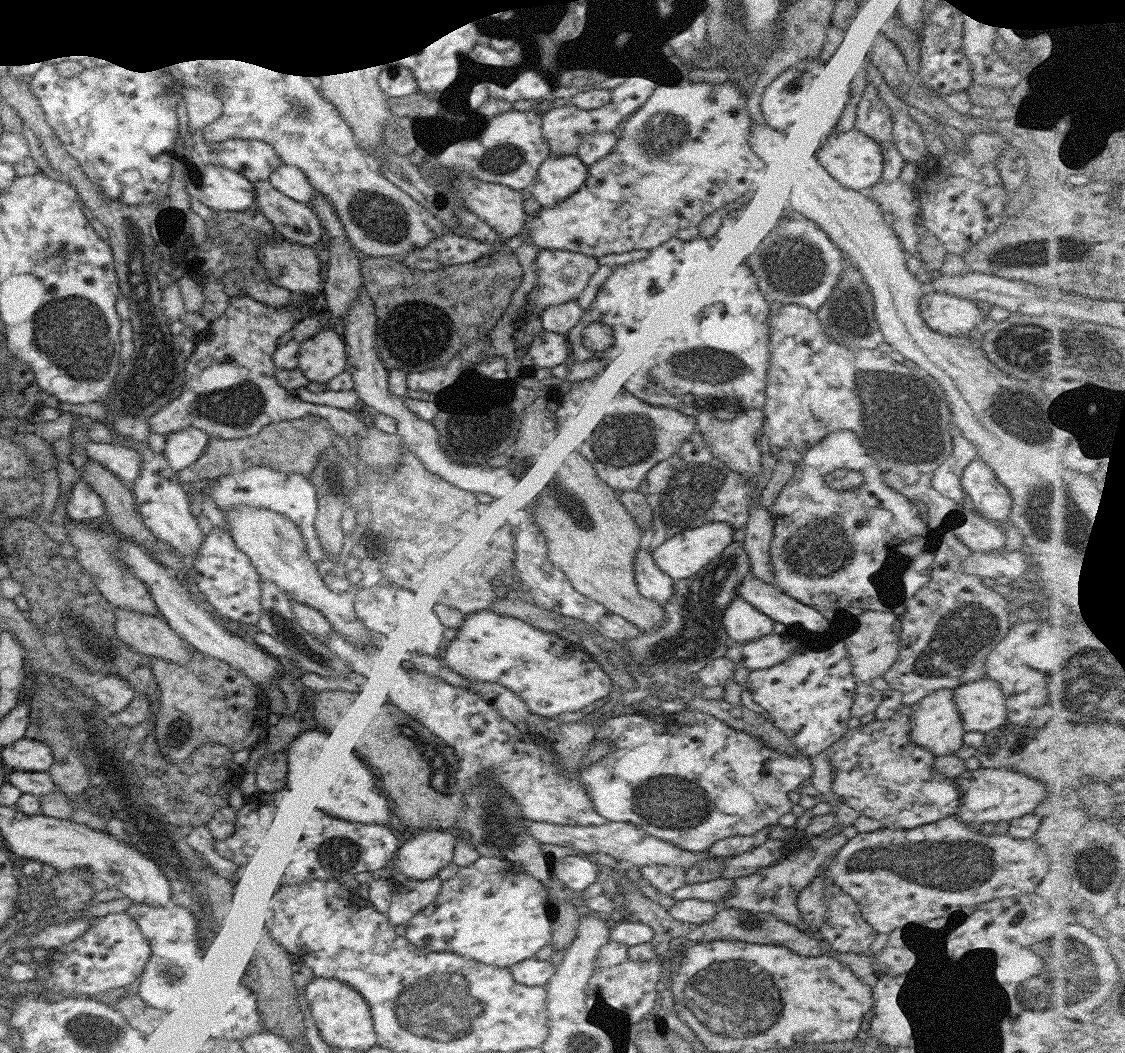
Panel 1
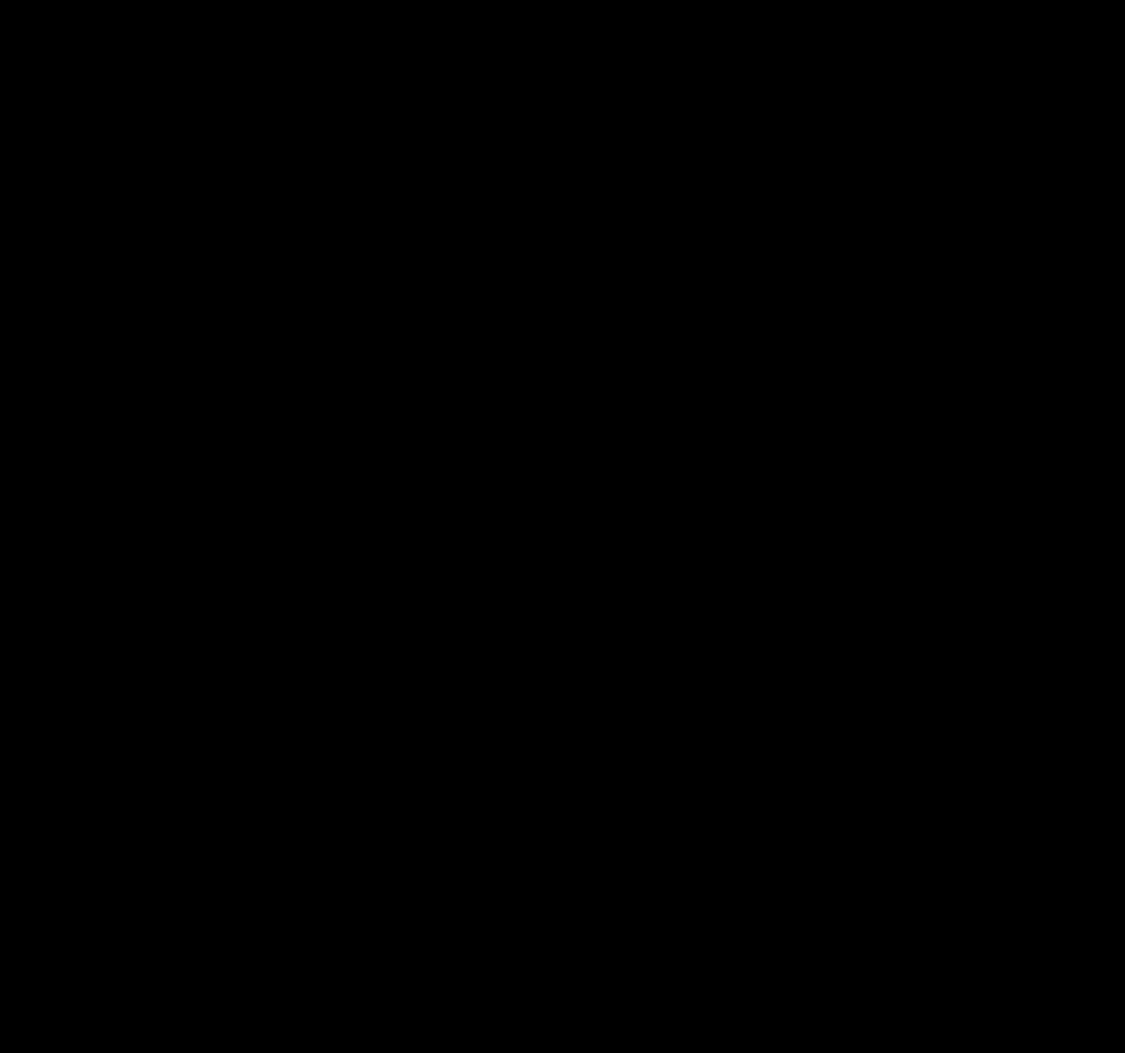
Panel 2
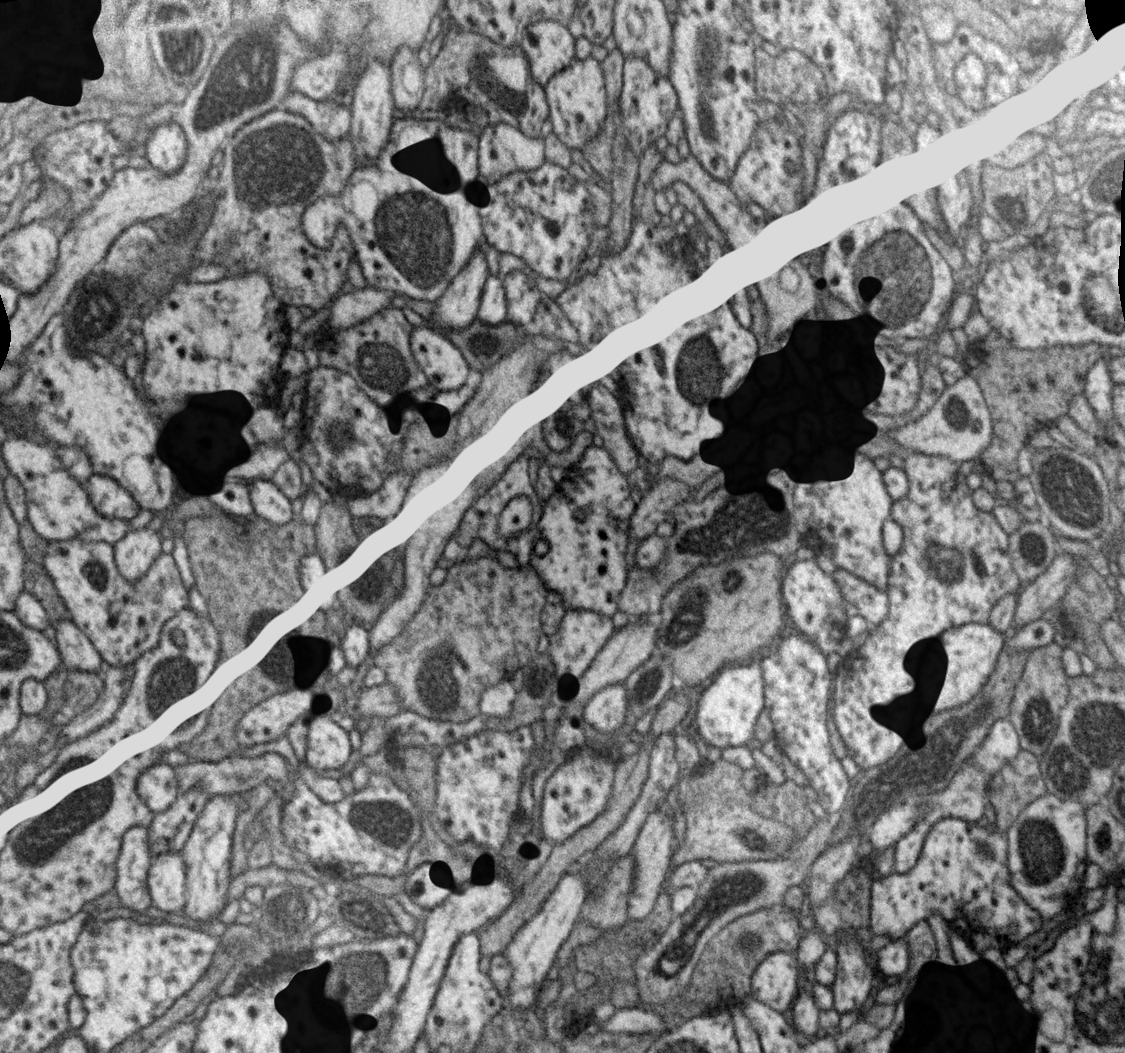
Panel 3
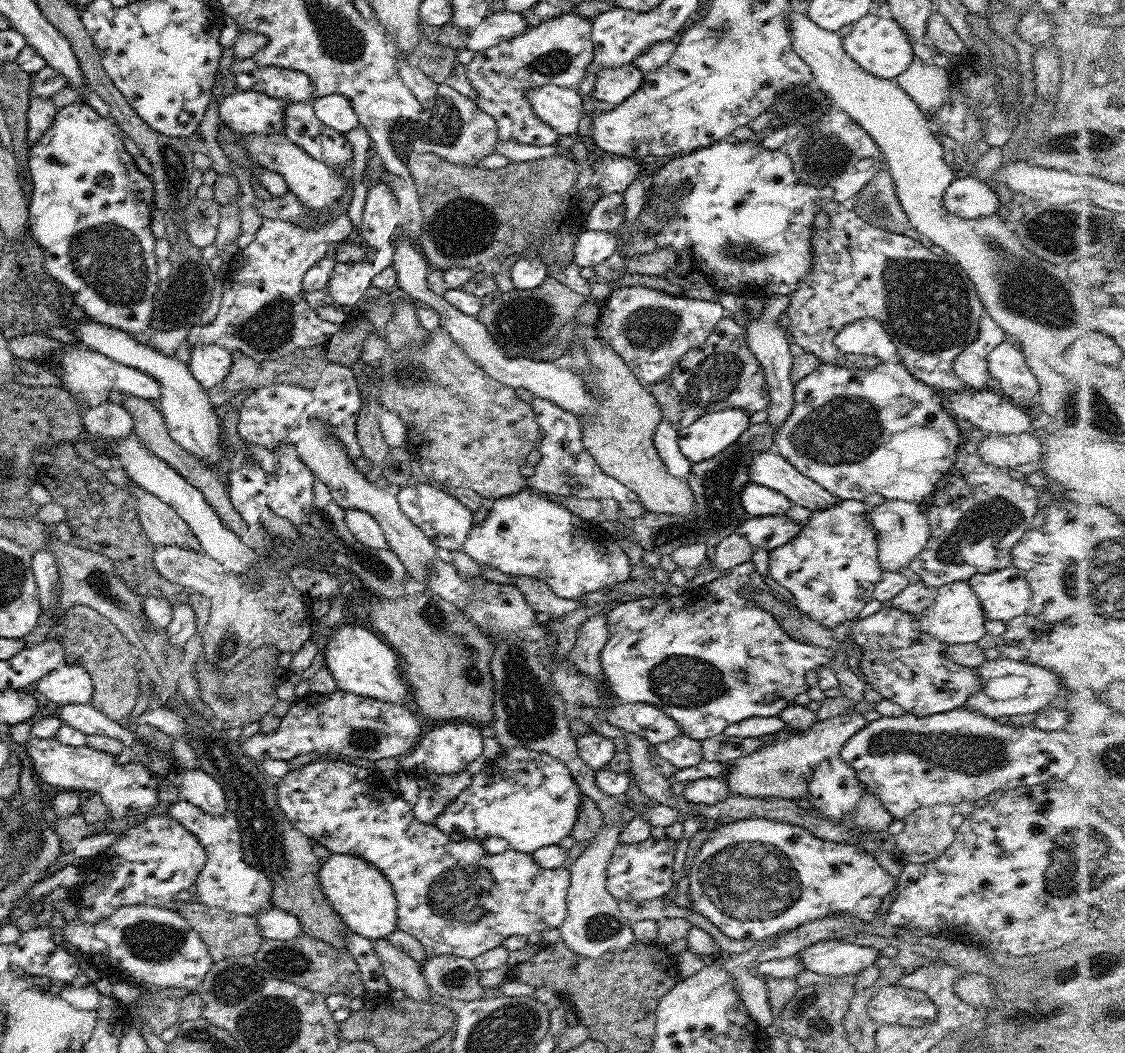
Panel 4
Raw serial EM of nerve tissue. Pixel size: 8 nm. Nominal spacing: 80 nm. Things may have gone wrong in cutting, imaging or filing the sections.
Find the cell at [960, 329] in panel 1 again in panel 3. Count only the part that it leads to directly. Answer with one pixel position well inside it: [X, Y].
[166, 145]

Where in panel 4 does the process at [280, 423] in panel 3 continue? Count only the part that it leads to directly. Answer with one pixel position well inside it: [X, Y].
[654, 264]

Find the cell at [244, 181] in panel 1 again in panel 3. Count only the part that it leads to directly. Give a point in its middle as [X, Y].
[167, 886]

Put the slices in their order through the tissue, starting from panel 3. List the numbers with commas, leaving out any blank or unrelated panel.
3, 4, 1

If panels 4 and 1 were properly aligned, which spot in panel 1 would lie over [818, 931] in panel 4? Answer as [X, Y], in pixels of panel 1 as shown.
[802, 1049]

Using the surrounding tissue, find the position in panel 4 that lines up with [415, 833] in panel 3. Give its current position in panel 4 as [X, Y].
[257, 357]

